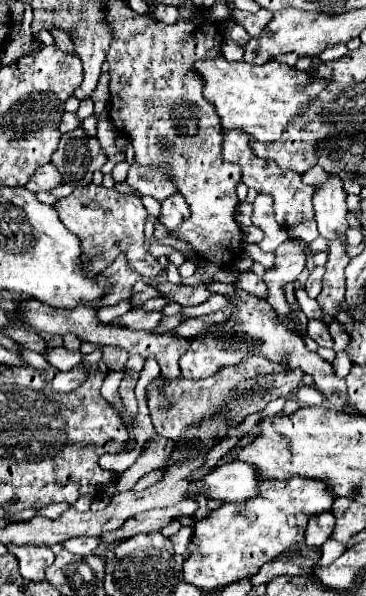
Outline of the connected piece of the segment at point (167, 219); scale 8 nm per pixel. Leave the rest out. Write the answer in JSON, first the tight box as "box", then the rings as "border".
{"box":[160,193,188,229],"border":[[[180,193],[170,195],[168,199],[162,201],[162,211],[160,211],[160,221],[166,229],[176,229],[180,223],[188,219],[188,203],[184,203],[184,197]]]}

